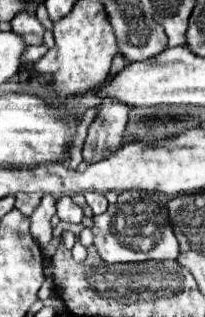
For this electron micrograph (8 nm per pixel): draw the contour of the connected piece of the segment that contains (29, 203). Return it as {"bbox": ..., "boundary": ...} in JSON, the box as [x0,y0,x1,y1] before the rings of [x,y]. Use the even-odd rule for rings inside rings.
{"bbox":[16,194,40,216],"boundary":[[[16,194],[16,208],[24,214],[24,216],[30,216],[34,212],[34,208],[38,206],[40,202],[40,194]]]}

